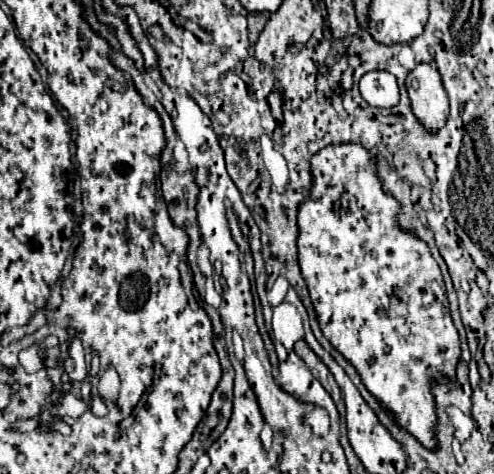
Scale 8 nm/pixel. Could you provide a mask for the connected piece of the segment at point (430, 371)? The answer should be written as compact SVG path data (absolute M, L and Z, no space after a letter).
M345 143L345 145L329 145L325 149L321 149L317 155L313 155L311 159L311 167L313 167L313 189L311 189L311 197L299 207L299 265L301 265L301 273L305 277L313 307L317 311L317 321L319 327L325 335L325 339L357 369L357 373L361 375L363 385L369 389L369 393L373 393L381 405L385 409L389 409L397 423L407 429L411 435L415 435L419 439L421 445L433 449L437 447L437 441L433 439L433 427L437 425L437 415L435 415L435 403L433 403L433 395L429 395L429 379L433 379L433 375L437 375L437 371L445 371L445 375L453 375L453 363L457 363L459 359L459 335L457 329L451 321L451 313L449 313L449 301L447 301L447 291L445 291L445 283L441 277L441 269L435 263L435 259L429 253L429 247L425 241L419 241L413 233L401 231L397 225L397 215L399 215L399 203L387 195L385 191L381 191L381 179L375 175L375 159L369 151L365 151L361 145L353 145L353 143Z

